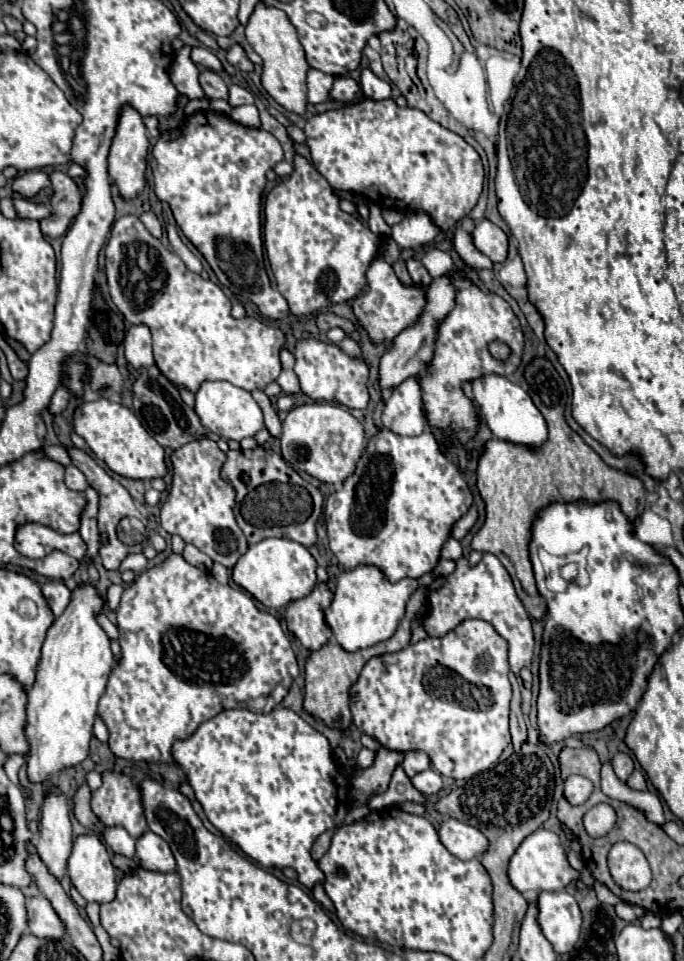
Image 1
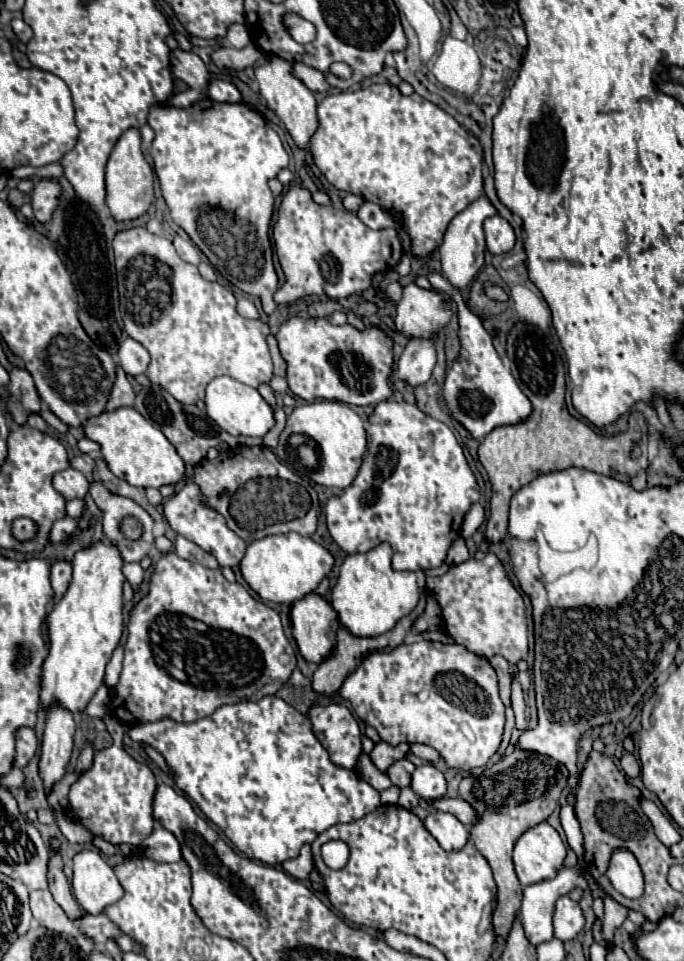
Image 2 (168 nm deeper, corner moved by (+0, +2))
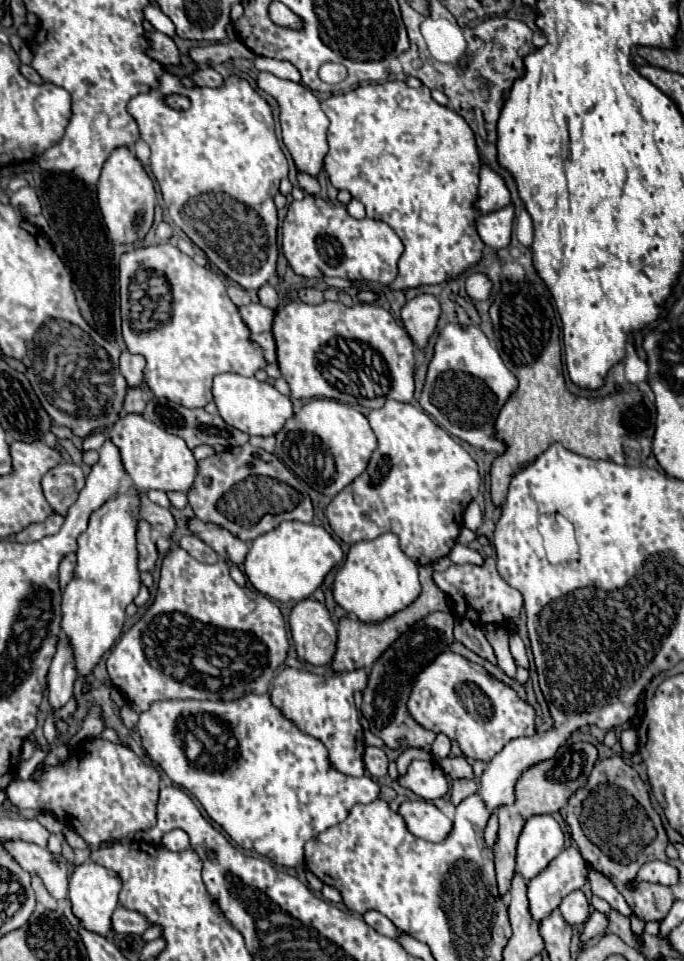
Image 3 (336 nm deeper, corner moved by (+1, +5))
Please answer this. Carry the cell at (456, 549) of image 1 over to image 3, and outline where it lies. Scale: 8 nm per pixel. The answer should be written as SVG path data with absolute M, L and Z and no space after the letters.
M455 544L455 548L447 556L453 564L483 564L483 556L479 552L469 550L463 544Z

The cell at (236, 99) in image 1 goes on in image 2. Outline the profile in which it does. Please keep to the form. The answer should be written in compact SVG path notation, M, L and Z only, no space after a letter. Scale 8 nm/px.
M222 79L210 81L210 85L208 85L208 95L210 95L210 99L220 101L220 103L240 103L240 101L242 101L240 91L238 91L232 83L222 81Z

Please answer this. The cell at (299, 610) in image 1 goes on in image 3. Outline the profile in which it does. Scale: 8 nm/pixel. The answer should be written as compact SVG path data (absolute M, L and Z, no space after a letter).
M313 598L297 602L289 616L289 628L301 660L313 666L325 666L333 660L337 628L323 602Z

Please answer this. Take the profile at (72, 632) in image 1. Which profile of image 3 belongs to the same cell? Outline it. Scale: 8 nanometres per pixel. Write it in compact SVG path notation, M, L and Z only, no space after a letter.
M129 488L117 494L105 506L93 512L89 528L79 536L77 566L73 580L67 584L61 602L61 632L73 650L75 668L81 678L93 674L101 656L115 644L123 632L125 608L139 592L141 580L137 570L137 490Z

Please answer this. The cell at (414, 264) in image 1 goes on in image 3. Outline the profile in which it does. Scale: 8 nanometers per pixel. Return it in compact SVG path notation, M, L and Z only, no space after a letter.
M417 294L403 306L401 320L417 350L427 348L429 338L437 328L439 314L441 314L439 300L433 294Z

